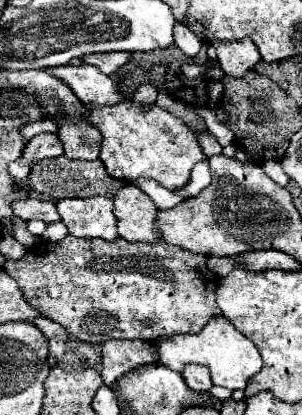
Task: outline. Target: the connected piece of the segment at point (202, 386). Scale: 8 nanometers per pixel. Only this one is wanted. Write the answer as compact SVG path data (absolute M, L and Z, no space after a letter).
M185 365L183 369L183 379L185 383L189 385L189 389L195 389L195 391L209 391L211 389L211 377L209 377L209 369L205 369L205 365Z

